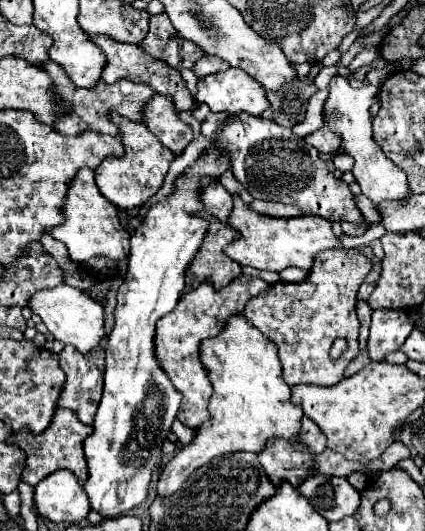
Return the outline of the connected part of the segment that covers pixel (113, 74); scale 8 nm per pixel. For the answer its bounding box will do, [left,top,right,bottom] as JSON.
[90,35,194,111]

